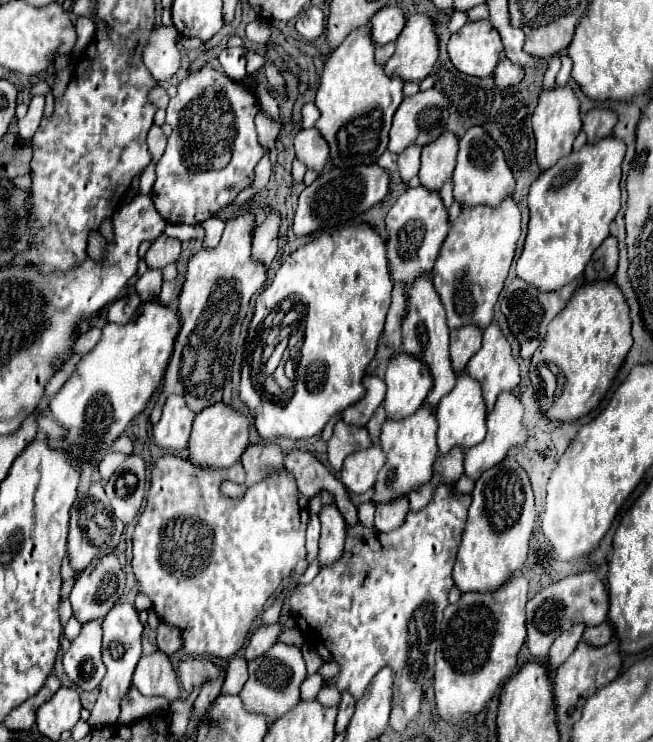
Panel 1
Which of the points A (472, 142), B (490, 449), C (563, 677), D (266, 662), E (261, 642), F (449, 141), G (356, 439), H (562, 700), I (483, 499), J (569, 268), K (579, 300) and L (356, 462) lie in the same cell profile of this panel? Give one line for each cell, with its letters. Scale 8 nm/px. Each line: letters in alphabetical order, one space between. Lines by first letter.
A
B
C H
D
E
F
G
I
J
K
L

